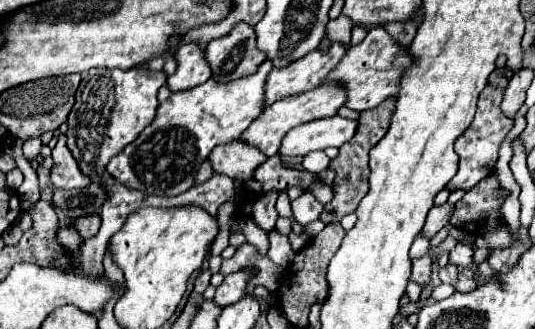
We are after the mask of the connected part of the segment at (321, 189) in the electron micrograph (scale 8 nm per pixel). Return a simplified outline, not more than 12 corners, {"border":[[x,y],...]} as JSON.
{"border":[[322,181],[308,189],[323,205],[333,198],[331,186]]}

